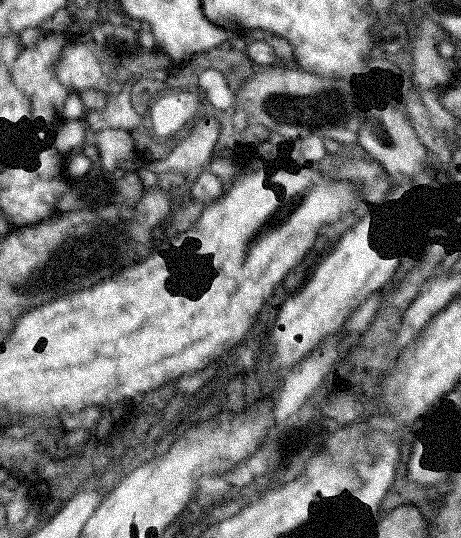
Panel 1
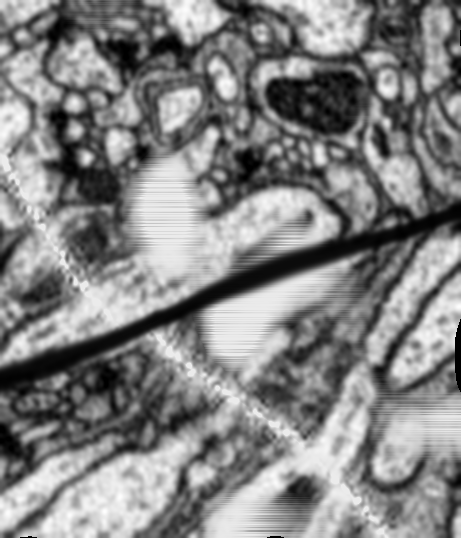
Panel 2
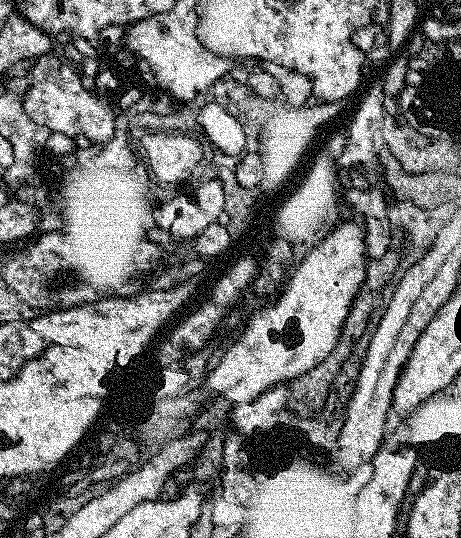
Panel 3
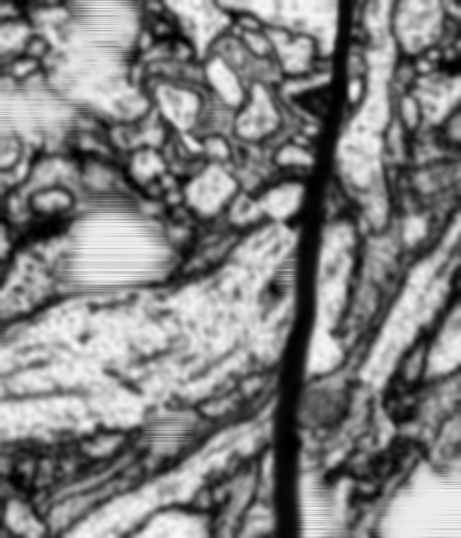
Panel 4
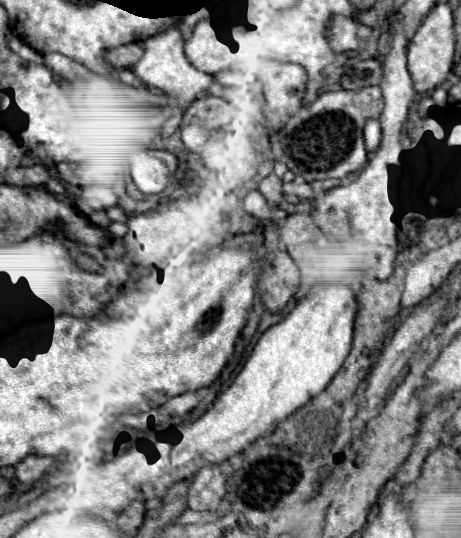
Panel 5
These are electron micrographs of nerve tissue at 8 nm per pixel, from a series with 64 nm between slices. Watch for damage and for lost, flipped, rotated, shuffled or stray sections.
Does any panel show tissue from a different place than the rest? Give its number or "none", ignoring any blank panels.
none

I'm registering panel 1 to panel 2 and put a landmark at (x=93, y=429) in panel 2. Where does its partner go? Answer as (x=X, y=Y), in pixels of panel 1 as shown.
(x=114, y=458)

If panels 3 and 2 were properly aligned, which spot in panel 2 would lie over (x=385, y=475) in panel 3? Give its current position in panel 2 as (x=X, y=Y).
(x=343, y=417)

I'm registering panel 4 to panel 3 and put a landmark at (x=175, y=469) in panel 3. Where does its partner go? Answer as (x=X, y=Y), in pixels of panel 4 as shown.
(x=214, y=466)

